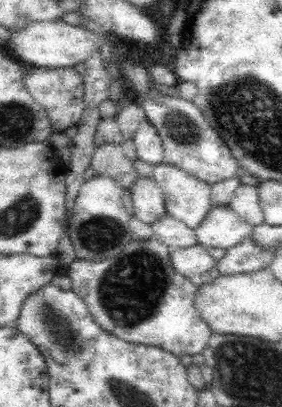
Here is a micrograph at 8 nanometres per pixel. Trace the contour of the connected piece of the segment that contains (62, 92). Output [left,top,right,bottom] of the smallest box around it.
[25,65,85,132]

